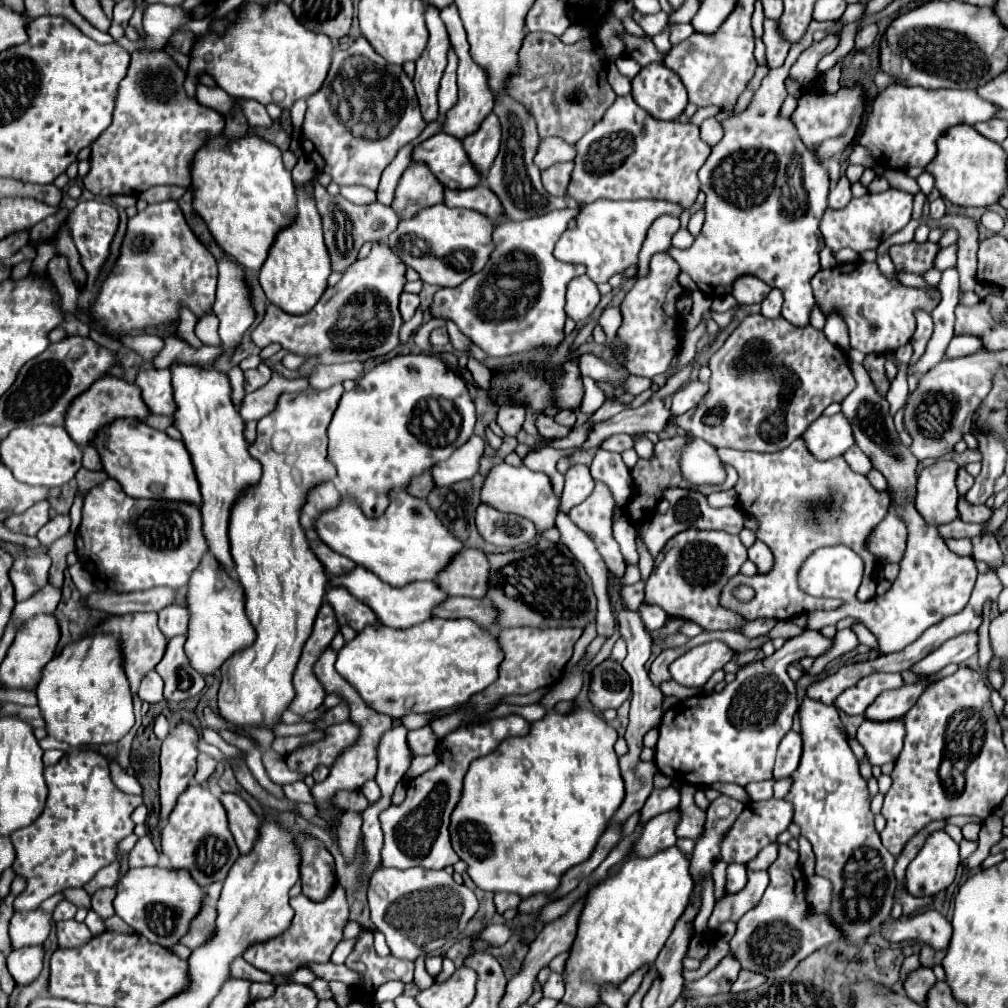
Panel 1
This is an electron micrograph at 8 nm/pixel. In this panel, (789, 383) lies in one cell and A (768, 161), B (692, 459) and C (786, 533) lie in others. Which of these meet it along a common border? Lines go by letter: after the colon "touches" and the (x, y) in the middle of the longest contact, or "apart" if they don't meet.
A: touches (793, 324)
B: touches (705, 440)
C: touches (758, 451)

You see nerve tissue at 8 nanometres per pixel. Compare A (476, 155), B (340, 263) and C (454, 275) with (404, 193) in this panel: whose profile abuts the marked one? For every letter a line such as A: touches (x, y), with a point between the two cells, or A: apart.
A: apart
B: touches (395, 212)
C: touches (421, 209)

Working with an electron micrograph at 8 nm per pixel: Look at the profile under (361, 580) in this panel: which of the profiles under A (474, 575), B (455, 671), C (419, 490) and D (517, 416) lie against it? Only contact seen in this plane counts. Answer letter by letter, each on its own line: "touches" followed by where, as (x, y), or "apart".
A: touches (441, 588)
B: touches (404, 628)
C: apart
D: apart

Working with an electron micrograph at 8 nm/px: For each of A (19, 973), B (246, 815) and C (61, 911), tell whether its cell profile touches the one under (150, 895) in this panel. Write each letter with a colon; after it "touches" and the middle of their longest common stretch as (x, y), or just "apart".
A: apart
B: apart
C: apart

